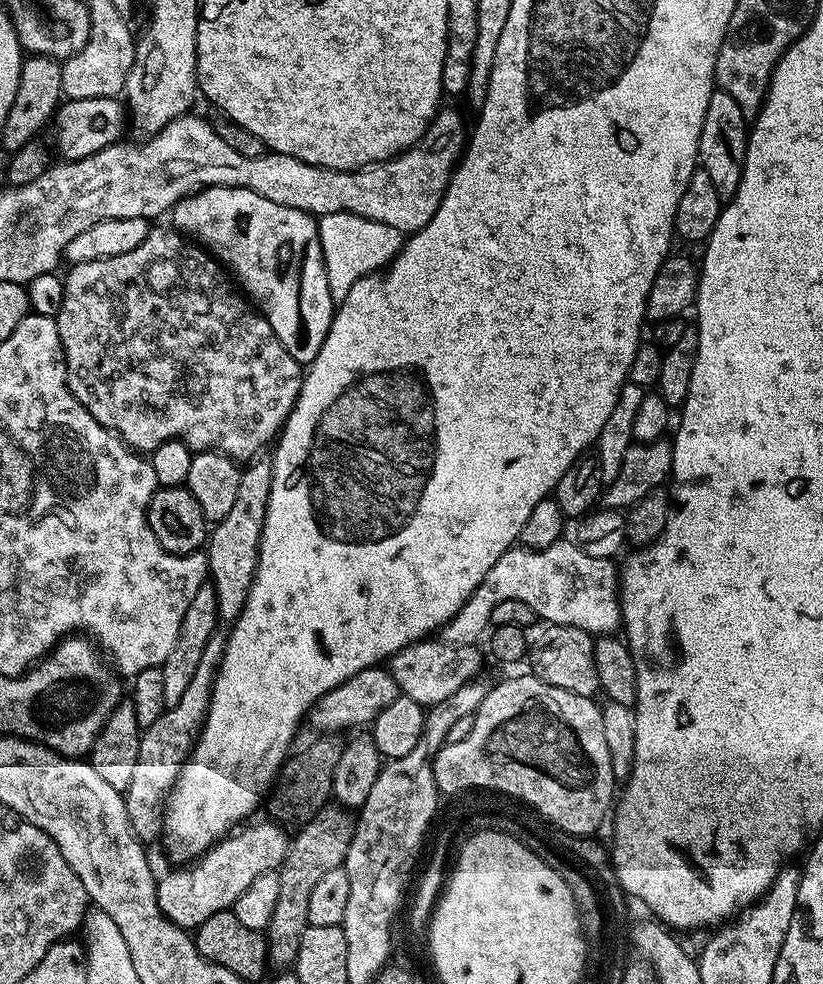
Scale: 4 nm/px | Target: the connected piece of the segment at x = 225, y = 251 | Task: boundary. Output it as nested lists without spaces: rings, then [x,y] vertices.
[[[202,188],[181,198],[173,206],[170,219],[171,227],[177,232],[194,238],[195,243],[207,249],[221,265],[231,269],[234,276],[236,271],[235,279],[242,288],[244,283],[243,291],[255,301],[259,311],[268,319],[278,342],[286,346],[290,358],[294,358],[302,366],[311,364],[318,350],[322,350],[322,342],[326,342],[326,334],[334,315],[334,301],[324,269],[317,217],[302,210],[294,210],[290,206],[278,206],[278,202],[270,202],[270,198],[254,194],[254,190]]]

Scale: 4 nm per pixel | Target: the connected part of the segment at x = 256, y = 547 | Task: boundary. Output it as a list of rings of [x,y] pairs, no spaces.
[[[240,502],[233,506],[226,518],[215,521],[206,541],[208,552],[208,572],[212,575],[210,586],[215,589],[218,598],[218,614],[220,624],[231,626],[236,623],[246,606],[246,598],[250,594],[250,586],[254,582],[254,574],[260,557],[260,539],[264,526],[258,526],[256,518],[240,518]]]

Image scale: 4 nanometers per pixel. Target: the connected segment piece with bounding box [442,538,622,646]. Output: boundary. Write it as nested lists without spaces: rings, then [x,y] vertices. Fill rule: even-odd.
[[[561,538],[556,544],[545,548],[525,548],[513,546],[509,548],[494,566],[490,566],[490,574],[482,578],[478,590],[470,594],[468,601],[450,618],[450,622],[442,629],[442,640],[446,644],[466,646],[475,645],[476,639],[489,631],[492,624],[494,606],[498,602],[526,602],[530,610],[534,610],[541,621],[562,626],[578,626],[578,630],[586,630],[593,637],[611,636],[622,628],[620,618],[620,574],[612,560],[590,558],[574,542],[567,544]]]

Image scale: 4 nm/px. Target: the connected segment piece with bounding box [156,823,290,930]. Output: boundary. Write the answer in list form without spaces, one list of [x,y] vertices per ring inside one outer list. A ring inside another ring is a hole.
[[[251,824],[216,841],[203,856],[187,866],[176,866],[173,872],[157,879],[158,906],[170,922],[185,930],[195,930],[206,918],[235,909],[238,898],[242,898],[246,886],[250,886],[258,874],[279,869],[288,853],[289,834],[276,824]]]

